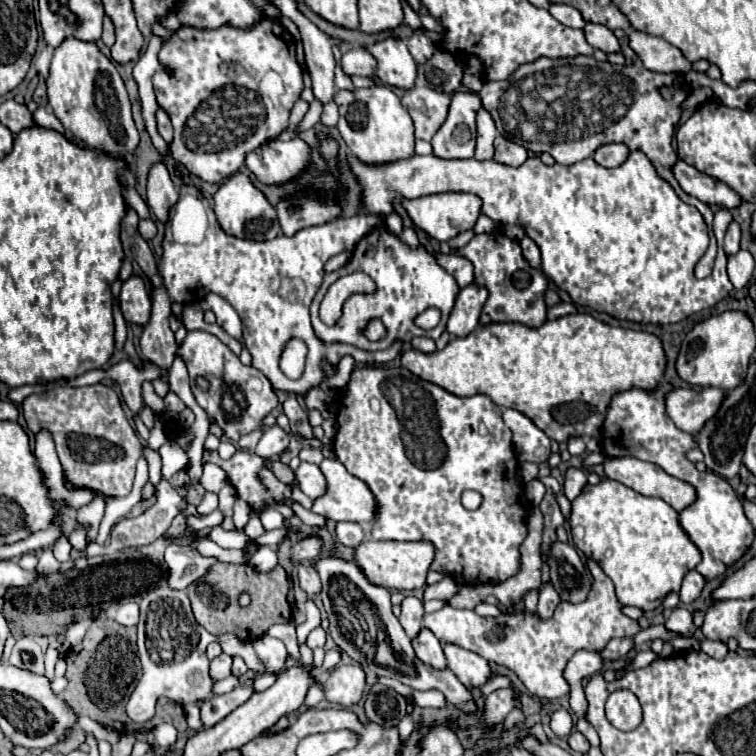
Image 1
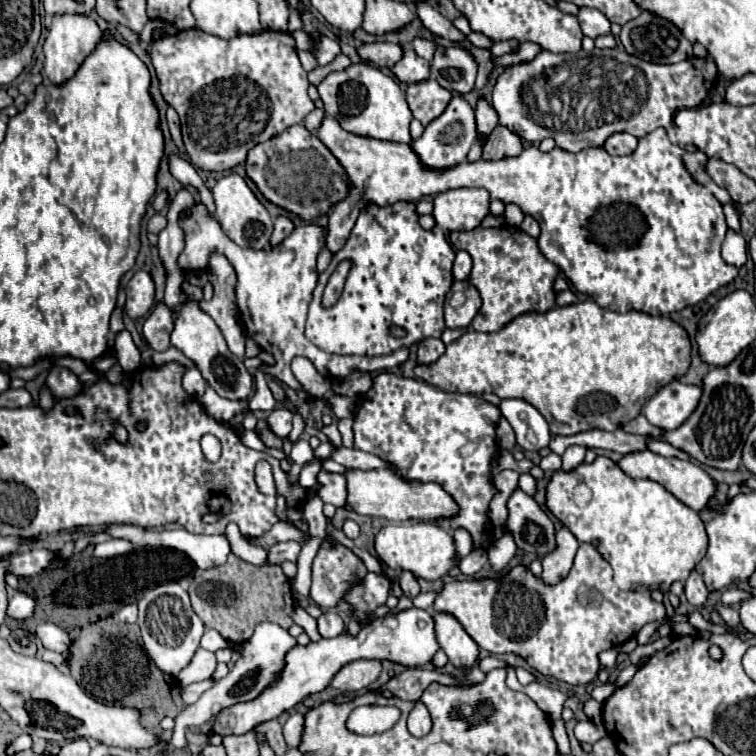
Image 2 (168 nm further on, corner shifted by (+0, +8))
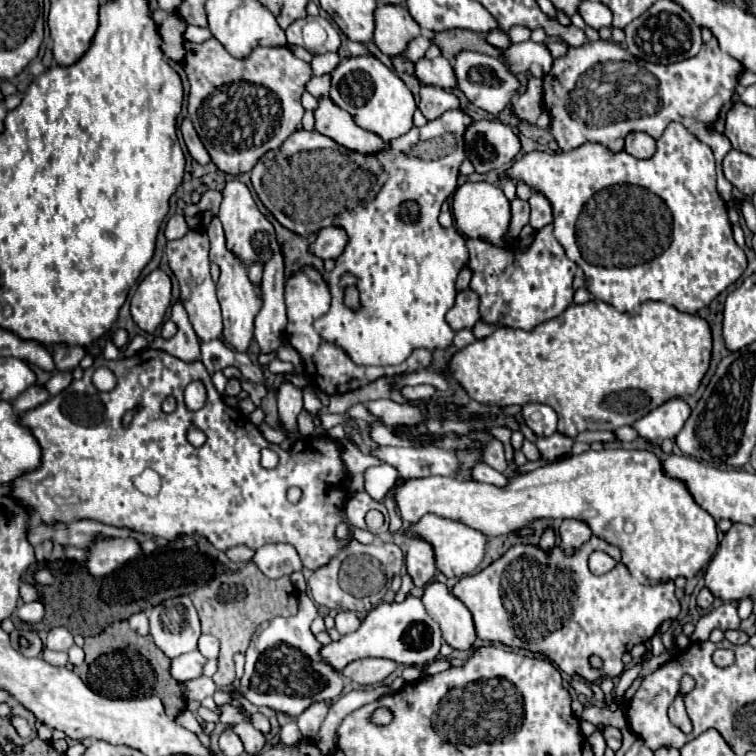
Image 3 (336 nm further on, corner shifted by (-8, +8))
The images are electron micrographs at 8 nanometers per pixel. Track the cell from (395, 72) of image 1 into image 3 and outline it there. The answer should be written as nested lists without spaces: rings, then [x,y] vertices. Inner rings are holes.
[[[445,57],[419,59],[415,63],[415,77],[423,85],[435,85],[441,89],[453,89],[455,87],[455,75],[451,71],[451,63]]]

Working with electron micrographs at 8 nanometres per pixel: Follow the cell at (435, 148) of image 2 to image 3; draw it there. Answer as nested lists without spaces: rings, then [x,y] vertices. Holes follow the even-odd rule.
[[[451,109],[423,127],[413,127],[409,133],[391,141],[391,151],[383,155],[363,157],[347,151],[333,139],[297,129],[279,149],[267,151],[251,171],[251,183],[263,205],[275,219],[297,235],[313,235],[317,229],[339,225],[345,227],[349,243],[335,259],[335,269],[329,273],[331,309],[315,321],[315,331],[321,341],[341,347],[359,365],[399,365],[413,349],[445,349],[451,345],[455,331],[445,321],[447,311],[455,303],[455,279],[459,269],[469,261],[465,237],[455,229],[439,225],[439,207],[455,191],[459,165],[465,159],[465,131],[473,119],[463,109]],[[405,201],[419,205],[415,221],[403,221],[401,207]],[[355,277],[355,287],[361,295],[359,309],[343,305],[343,289]]]

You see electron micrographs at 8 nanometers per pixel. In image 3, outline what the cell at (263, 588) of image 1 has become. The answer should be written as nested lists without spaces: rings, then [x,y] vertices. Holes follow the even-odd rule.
[[[253,561],[245,563],[239,571],[227,571],[217,575],[209,583],[201,585],[195,593],[191,593],[191,599],[201,617],[203,633],[211,633],[221,641],[219,671],[213,675],[213,681],[219,687],[227,687],[235,681],[233,655],[249,647],[257,627],[263,621],[273,619],[277,615],[291,617],[297,613],[297,589],[289,581],[289,577],[267,579]]]

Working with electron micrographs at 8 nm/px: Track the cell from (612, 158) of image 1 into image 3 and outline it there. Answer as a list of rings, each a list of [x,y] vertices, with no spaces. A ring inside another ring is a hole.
[[[629,133],[625,137],[625,151],[637,159],[649,159],[655,153],[655,139],[647,133]]]

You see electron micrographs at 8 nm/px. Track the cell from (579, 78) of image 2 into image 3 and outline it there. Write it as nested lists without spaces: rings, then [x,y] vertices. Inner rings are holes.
[[[715,39],[705,43],[695,57],[671,65],[635,59],[619,43],[611,41],[569,47],[567,55],[555,59],[551,71],[543,77],[543,107],[551,113],[547,129],[563,151],[571,151],[587,141],[601,143],[611,151],[623,151],[627,133],[643,131],[659,139],[671,121],[679,121],[711,147],[716,161],[717,190],[727,203],[731,203],[733,185],[721,171],[721,161],[731,151],[731,143],[721,133],[709,133],[707,125],[717,119],[725,101],[735,93],[741,71],[743,65],[723,53]],[[573,91],[579,95],[571,97]]]

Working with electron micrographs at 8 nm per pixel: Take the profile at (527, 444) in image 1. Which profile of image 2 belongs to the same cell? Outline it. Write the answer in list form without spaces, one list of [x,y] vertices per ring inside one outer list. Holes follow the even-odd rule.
[[[503,399],[501,413],[511,423],[521,449],[539,451],[549,445],[551,433],[545,417],[523,399]]]

